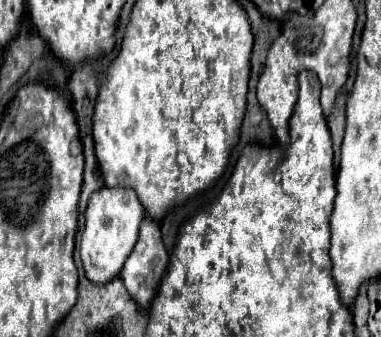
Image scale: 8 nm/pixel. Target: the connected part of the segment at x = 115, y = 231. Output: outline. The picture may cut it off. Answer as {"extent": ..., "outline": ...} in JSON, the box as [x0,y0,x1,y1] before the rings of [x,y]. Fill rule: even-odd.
{"extent":[80,189,144,283],"outline":[[[98,189],[86,209],[86,229],[82,233],[80,257],[84,265],[84,273],[92,283],[108,283],[120,275],[126,257],[138,239],[138,229],[144,219],[144,207],[140,205],[136,193],[132,189]]]}

